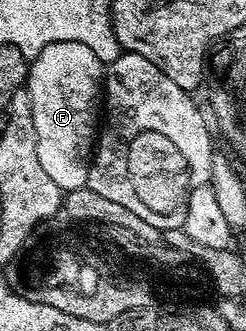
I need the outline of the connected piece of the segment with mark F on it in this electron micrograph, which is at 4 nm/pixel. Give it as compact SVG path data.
M64 41L48 44L28 65L27 111L32 117L34 134L36 135L36 153L38 162L42 162L42 170L50 174L50 178L64 192L73 192L75 188L83 188L88 182L88 165L90 153L94 148L94 137L97 135L97 125L92 125L92 116L88 107L99 101L102 96L102 63L98 55L88 46L80 42Z

